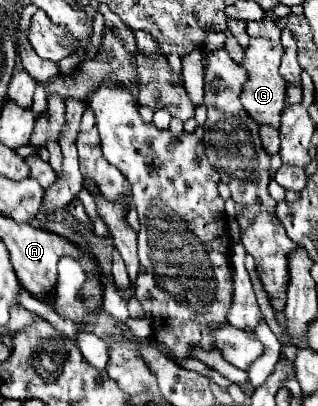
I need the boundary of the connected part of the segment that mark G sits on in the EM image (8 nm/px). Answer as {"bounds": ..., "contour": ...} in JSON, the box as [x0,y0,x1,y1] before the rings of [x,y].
{"bounds":[240,38,286,126],"contour":[[[252,38],[240,66],[248,72],[248,80],[242,84],[242,94],[240,102],[246,110],[246,114],[256,122],[264,126],[280,126],[280,112],[284,110],[284,100],[286,100],[286,82],[278,74],[280,70],[280,58],[284,50],[280,44],[266,40],[266,38]]]}

